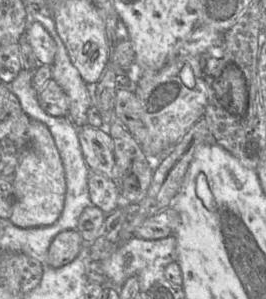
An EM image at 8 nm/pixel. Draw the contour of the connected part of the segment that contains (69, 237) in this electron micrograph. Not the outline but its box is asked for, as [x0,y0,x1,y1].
[48,229,90,268]

